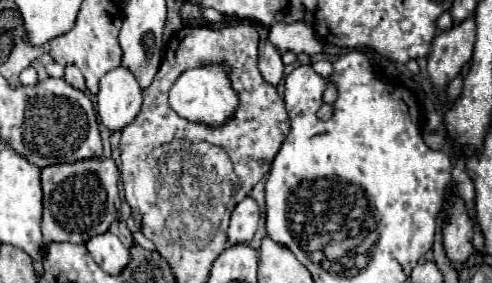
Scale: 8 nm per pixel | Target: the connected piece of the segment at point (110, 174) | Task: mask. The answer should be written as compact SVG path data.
M93 157L75 163L49 165L41 171L43 183L43 223L41 231L45 241L73 241L85 243L87 239L105 233L121 215L119 199L119 171L115 159Z

